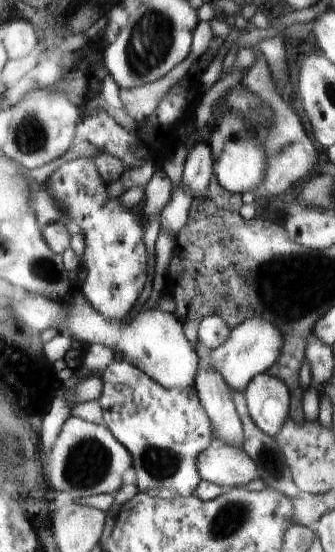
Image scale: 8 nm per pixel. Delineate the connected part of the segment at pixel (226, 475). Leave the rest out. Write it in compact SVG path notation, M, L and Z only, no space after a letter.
M214 440L208 449L196 457L196 471L201 480L227 489L244 486L258 478L258 465L250 455L225 442Z

